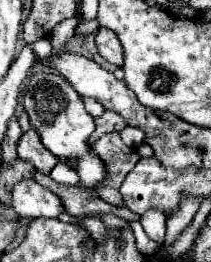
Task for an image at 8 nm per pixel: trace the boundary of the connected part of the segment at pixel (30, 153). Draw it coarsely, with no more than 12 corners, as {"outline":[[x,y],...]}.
{"outline":[[33,128],[21,136],[17,152],[37,172],[49,174],[57,158],[41,146]]}

